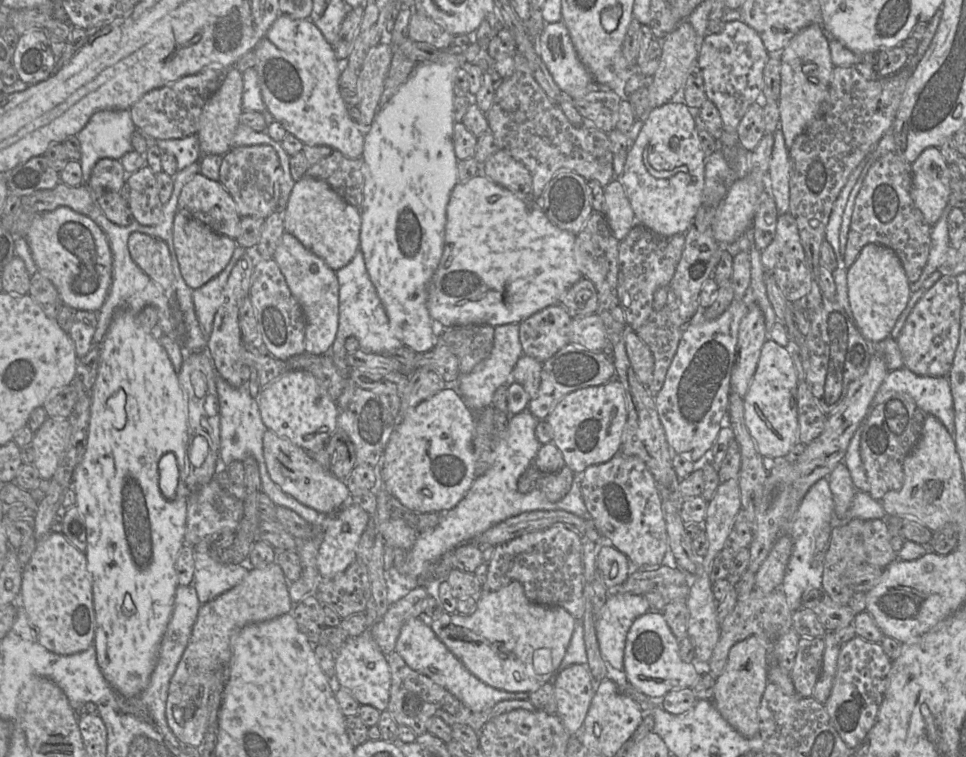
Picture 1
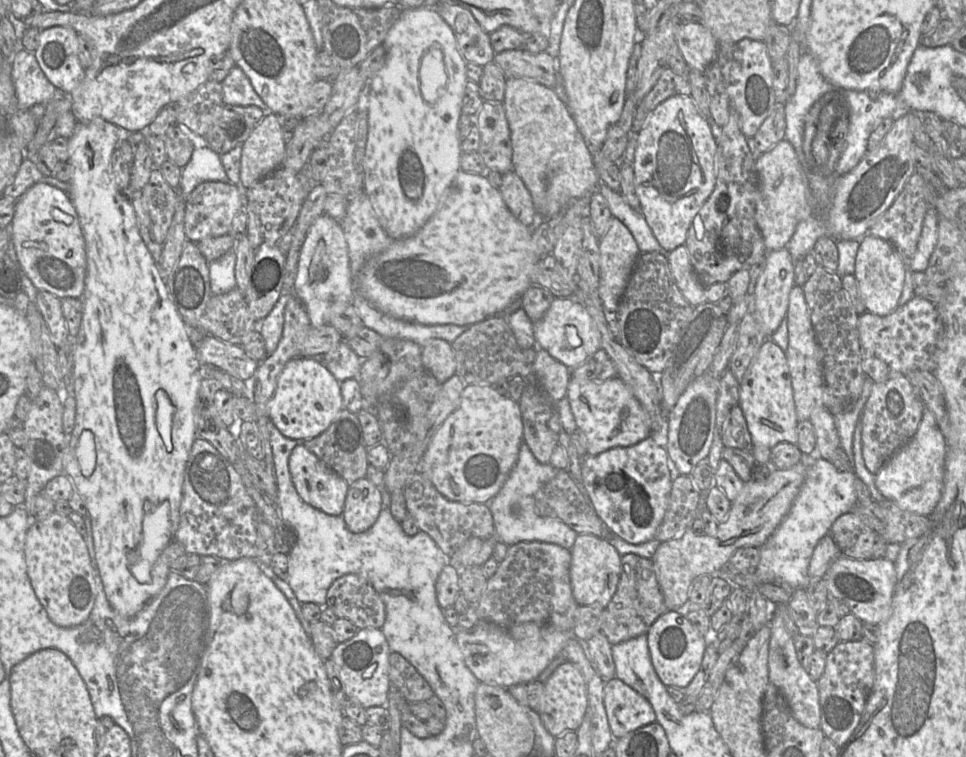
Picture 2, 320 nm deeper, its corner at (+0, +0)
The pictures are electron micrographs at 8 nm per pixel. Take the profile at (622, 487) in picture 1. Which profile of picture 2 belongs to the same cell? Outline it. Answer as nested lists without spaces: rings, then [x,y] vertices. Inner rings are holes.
[[[651,437],[630,447],[611,448],[582,460],[582,478],[593,507],[600,519],[613,535],[630,544],[642,544],[655,539],[658,527],[663,521],[672,488],[670,471],[667,466],[666,448],[658,446]]]

